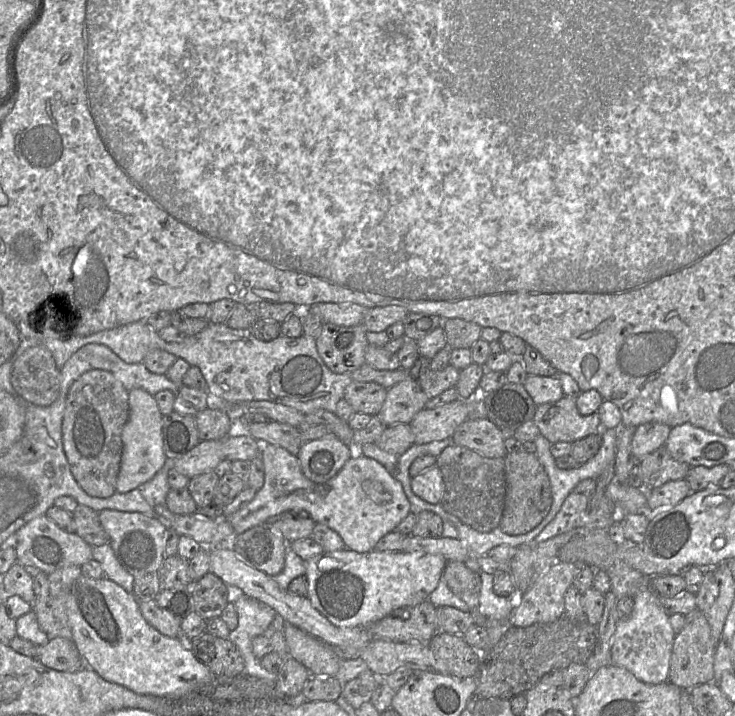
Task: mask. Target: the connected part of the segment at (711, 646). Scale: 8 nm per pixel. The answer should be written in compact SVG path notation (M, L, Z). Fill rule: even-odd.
M696 608L685 616L685 625L675 636L669 668L669 682L683 690L691 690L697 685L709 683L714 677L714 657L718 641L712 636L705 615Z

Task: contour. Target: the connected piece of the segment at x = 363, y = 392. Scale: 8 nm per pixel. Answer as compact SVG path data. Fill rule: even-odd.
M352 380L345 389L343 399L352 406L355 413L376 416L385 401L386 394L387 389L375 382L357 382Z

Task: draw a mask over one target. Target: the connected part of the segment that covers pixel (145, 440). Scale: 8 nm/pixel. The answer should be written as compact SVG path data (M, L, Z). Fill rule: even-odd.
M141 388L128 392L129 418L122 431L122 458L116 491L126 493L151 480L163 467L166 454L163 445L163 415L153 395Z

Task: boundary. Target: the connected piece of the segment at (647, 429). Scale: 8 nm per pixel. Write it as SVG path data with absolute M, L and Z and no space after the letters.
M649 422L638 426L632 438L631 450L636 459L663 447L670 434L671 427L662 424Z

